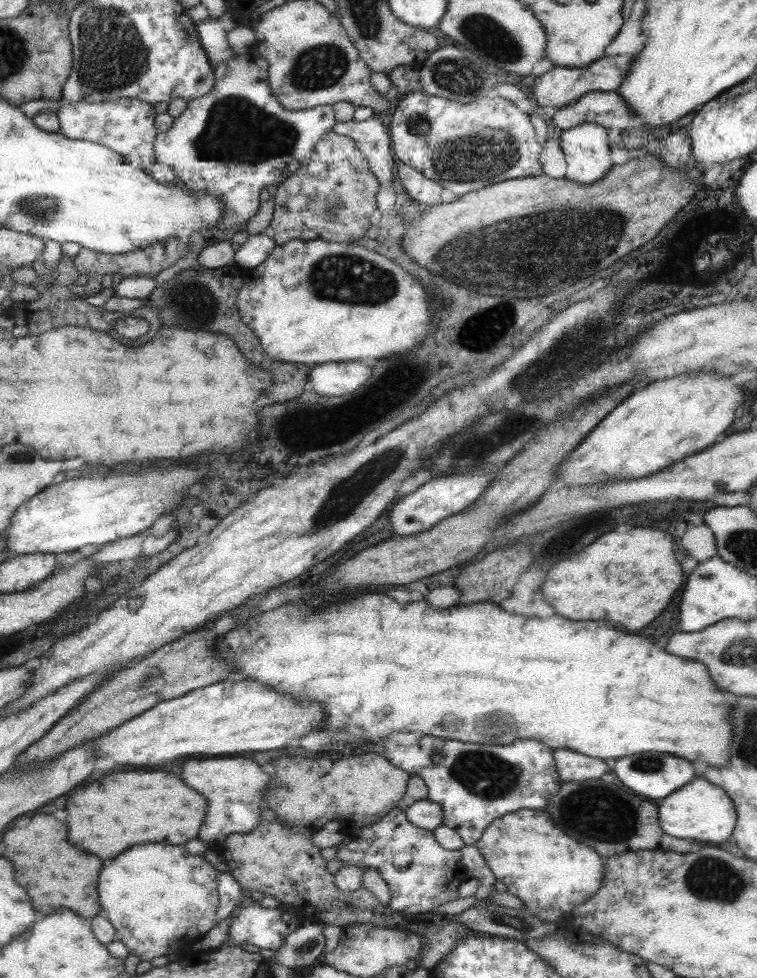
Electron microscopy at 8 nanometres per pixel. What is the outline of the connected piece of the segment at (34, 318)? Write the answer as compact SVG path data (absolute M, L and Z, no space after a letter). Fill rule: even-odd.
M63 255L61 260L56 264L57 268L49 268L46 263L45 258L37 261L33 264L36 274L43 278L45 282L50 283L51 290L44 291L41 293L41 298L37 302L25 303L26 305L18 305L12 308L12 311L8 309L9 320L13 320L15 325L23 325L28 327L30 335L39 336L49 332L51 330L59 330L59 328L66 327L67 325L91 328L91 330L99 330L99 332L105 332L109 336L113 336L115 340L119 340L121 344L125 344L127 347L136 348L145 344L155 332L157 332L157 316L155 316L155 310L151 310L147 306L141 306L132 311L132 316L142 318L149 324L149 330L147 334L143 334L140 338L135 338L134 340L123 338L121 334L115 330L115 324L117 316L115 312L107 312L102 307L91 306L87 304L85 300L81 300L77 294L73 294L71 286L77 285L77 278L79 278L79 270L75 262L75 258ZM54 279L54 281L52 281Z

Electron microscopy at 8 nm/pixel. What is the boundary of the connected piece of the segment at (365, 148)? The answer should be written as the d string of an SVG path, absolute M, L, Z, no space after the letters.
M371 116L363 121L354 119L347 122L336 122L331 131L355 141L359 152L367 158L369 170L377 176L383 188L391 186L391 168L393 168L392 148L388 131L381 121Z

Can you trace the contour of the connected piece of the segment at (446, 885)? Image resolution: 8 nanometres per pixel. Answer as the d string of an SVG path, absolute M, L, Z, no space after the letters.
M397 807L392 808L382 819L375 820L369 827L359 828L358 834L345 834L337 847L336 857L343 865L357 865L362 868L362 872L374 868L389 890L390 899L386 905L396 913L407 917L429 913L432 908L457 899L459 885L468 879L468 876L465 876L465 867L461 864L459 851L441 848L432 831L410 824L406 820L406 814Z

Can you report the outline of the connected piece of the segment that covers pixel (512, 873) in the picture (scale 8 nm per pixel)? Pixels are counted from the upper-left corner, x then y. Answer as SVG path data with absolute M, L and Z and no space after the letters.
M545 809L511 812L489 824L474 846L481 853L495 880L507 887L528 912L554 908L572 912L587 902L601 886L603 860L586 844L565 836Z

